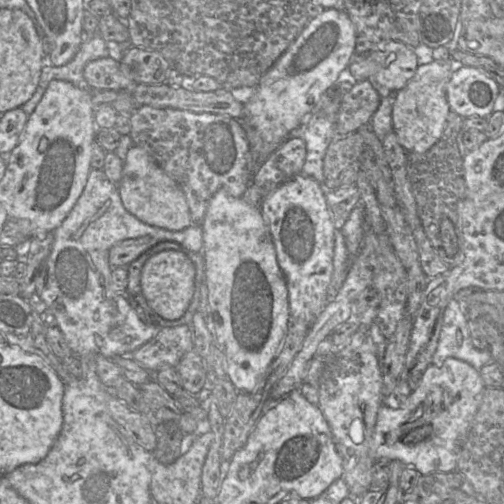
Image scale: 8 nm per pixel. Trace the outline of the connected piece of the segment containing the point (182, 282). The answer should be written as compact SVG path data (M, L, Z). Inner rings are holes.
M163 250L151 256L141 272L141 289L150 307L166 320L178 320L187 311L195 291L195 266L176 250Z

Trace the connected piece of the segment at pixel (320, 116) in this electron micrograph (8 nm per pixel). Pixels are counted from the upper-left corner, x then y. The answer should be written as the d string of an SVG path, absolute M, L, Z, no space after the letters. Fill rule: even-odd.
M347 67L347 69L341 73L337 82L322 94L319 102L314 106L303 125L292 130L289 134L290 136L301 137L306 144L306 159L301 173L312 177L321 184L323 184L325 181L323 161L326 150L336 134L336 120L341 104L340 100L355 83L356 81L353 79Z

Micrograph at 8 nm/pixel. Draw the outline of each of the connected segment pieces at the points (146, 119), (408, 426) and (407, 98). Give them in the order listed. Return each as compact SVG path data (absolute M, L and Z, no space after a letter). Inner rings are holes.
M141 105L130 121L133 144L145 149L183 190L192 224L202 226L208 204L219 189L242 197L251 184L253 174L247 167L251 147L239 120L208 112Z
M447 358L441 365L430 364L422 374L419 386L411 392L405 403L397 409L386 405L380 407L371 438L370 456L374 461L381 458L398 460L406 466L414 467L422 475L456 470L485 388L479 370L465 361Z
M452 59L419 65L406 86L397 91L392 108L392 127L407 153L425 153L441 138L450 112L446 86L453 71L462 66Z

